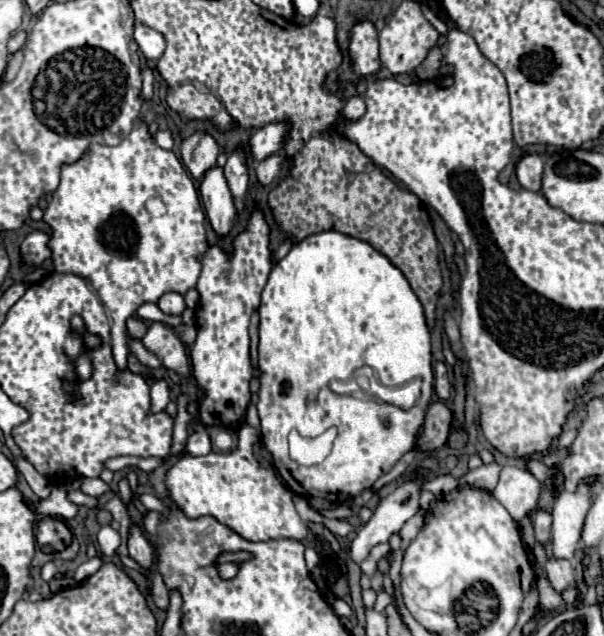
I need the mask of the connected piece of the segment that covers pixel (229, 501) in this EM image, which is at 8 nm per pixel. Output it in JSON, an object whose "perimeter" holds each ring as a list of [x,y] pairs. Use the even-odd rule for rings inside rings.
{"perimeter":[[[244,424],[238,433],[238,446],[232,452],[210,452],[206,456],[182,454],[166,472],[164,486],[168,500],[188,518],[214,516],[218,522],[252,542],[268,538],[302,541],[308,528],[294,510],[292,492],[284,486],[280,476],[256,462],[253,445],[258,441],[258,430]],[[242,446],[246,446],[246,450]]]}

